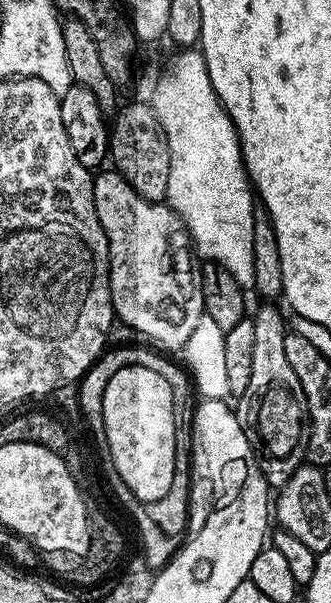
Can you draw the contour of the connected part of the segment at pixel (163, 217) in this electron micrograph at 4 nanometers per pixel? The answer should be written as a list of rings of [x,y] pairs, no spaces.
[[[113,169],[106,170],[98,173],[103,173],[103,175],[95,174],[93,176],[94,204],[96,205],[96,213],[98,214],[100,225],[104,229],[104,233],[110,242],[110,304],[114,307],[114,314],[119,320],[123,319],[123,321],[126,322],[132,330],[139,331],[142,335],[147,335],[147,337],[151,339],[151,341],[149,340],[151,344],[159,343],[160,346],[167,347],[167,349],[162,348],[167,352],[181,352],[186,346],[188,337],[192,337],[192,333],[196,329],[196,325],[204,317],[202,280],[199,272],[196,270],[196,263],[194,267],[194,259],[196,260],[196,255],[192,250],[190,232],[186,230],[186,226],[182,223],[181,217],[179,217],[179,215],[176,214],[176,212],[174,212],[174,210],[172,210],[166,203],[149,203],[148,201],[144,201],[142,197],[135,193],[132,189],[132,185],[128,185],[128,181],[123,177],[123,175],[118,174],[118,172]]]

